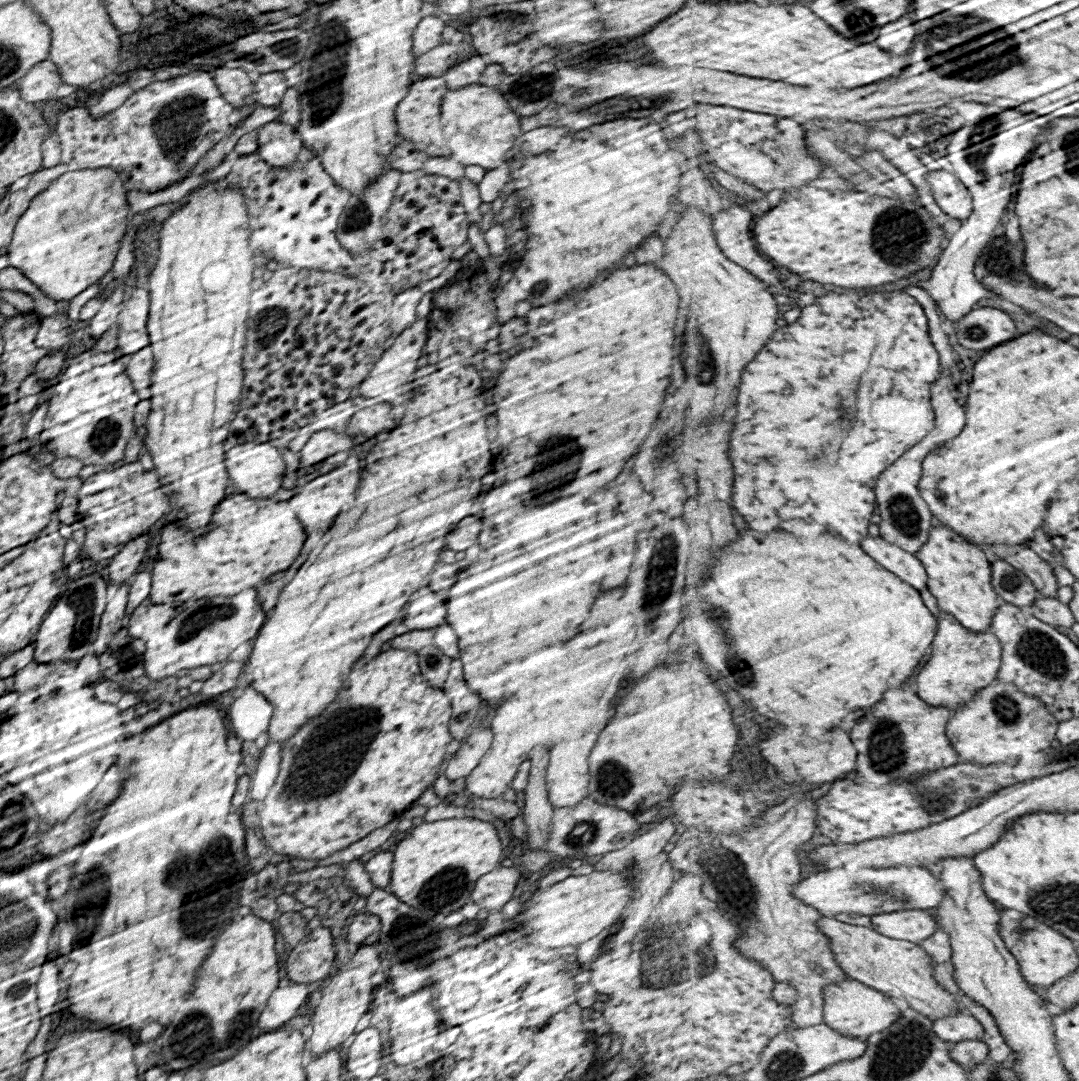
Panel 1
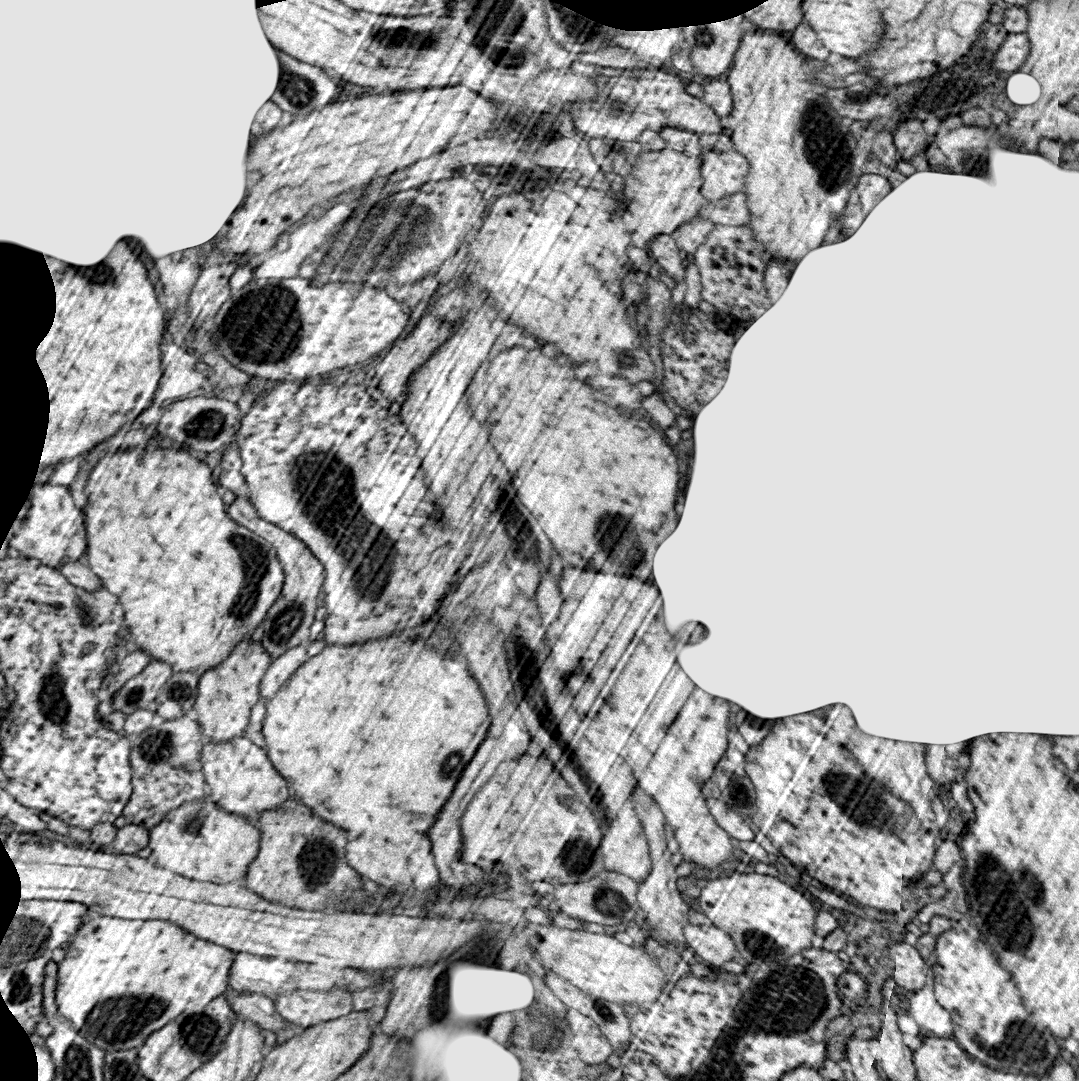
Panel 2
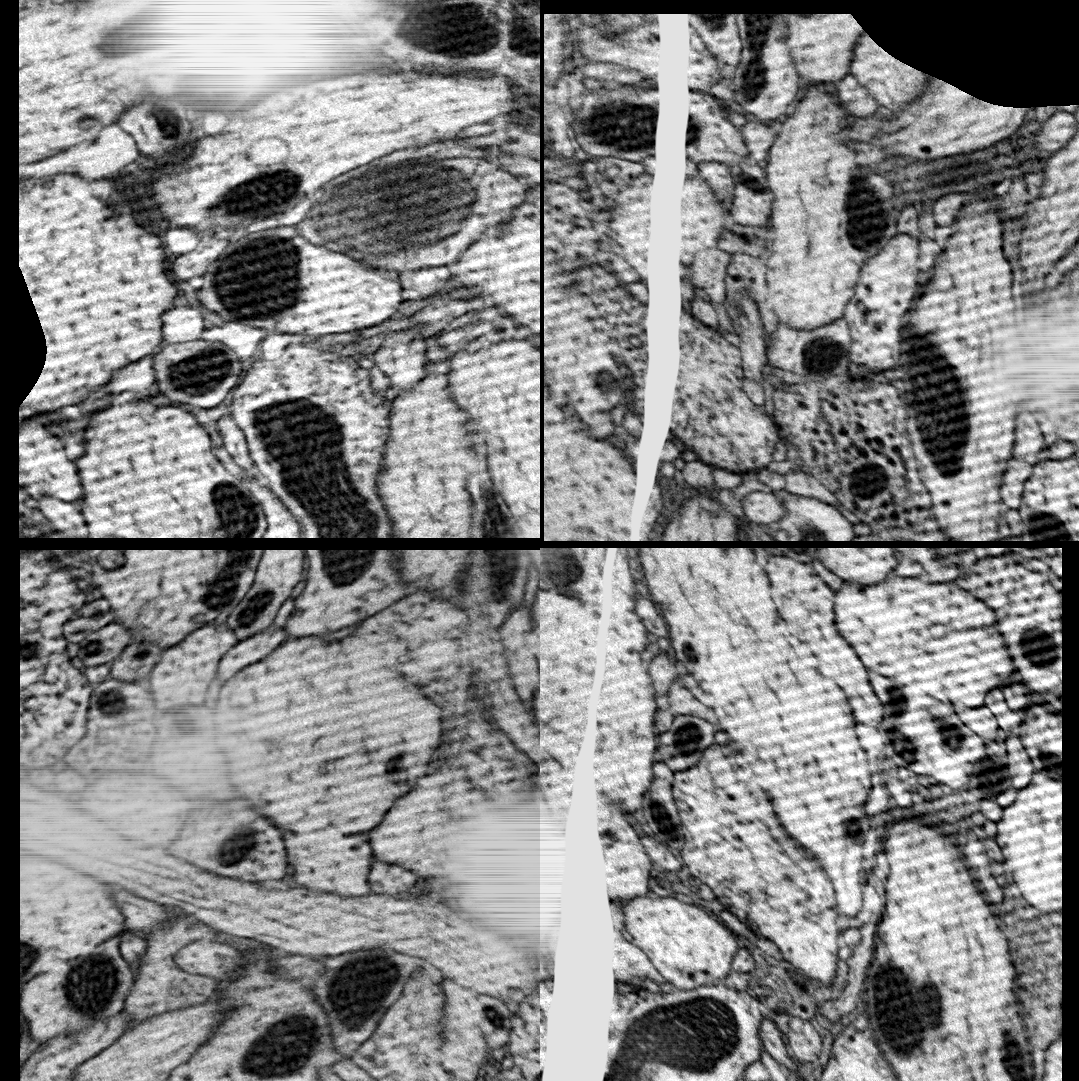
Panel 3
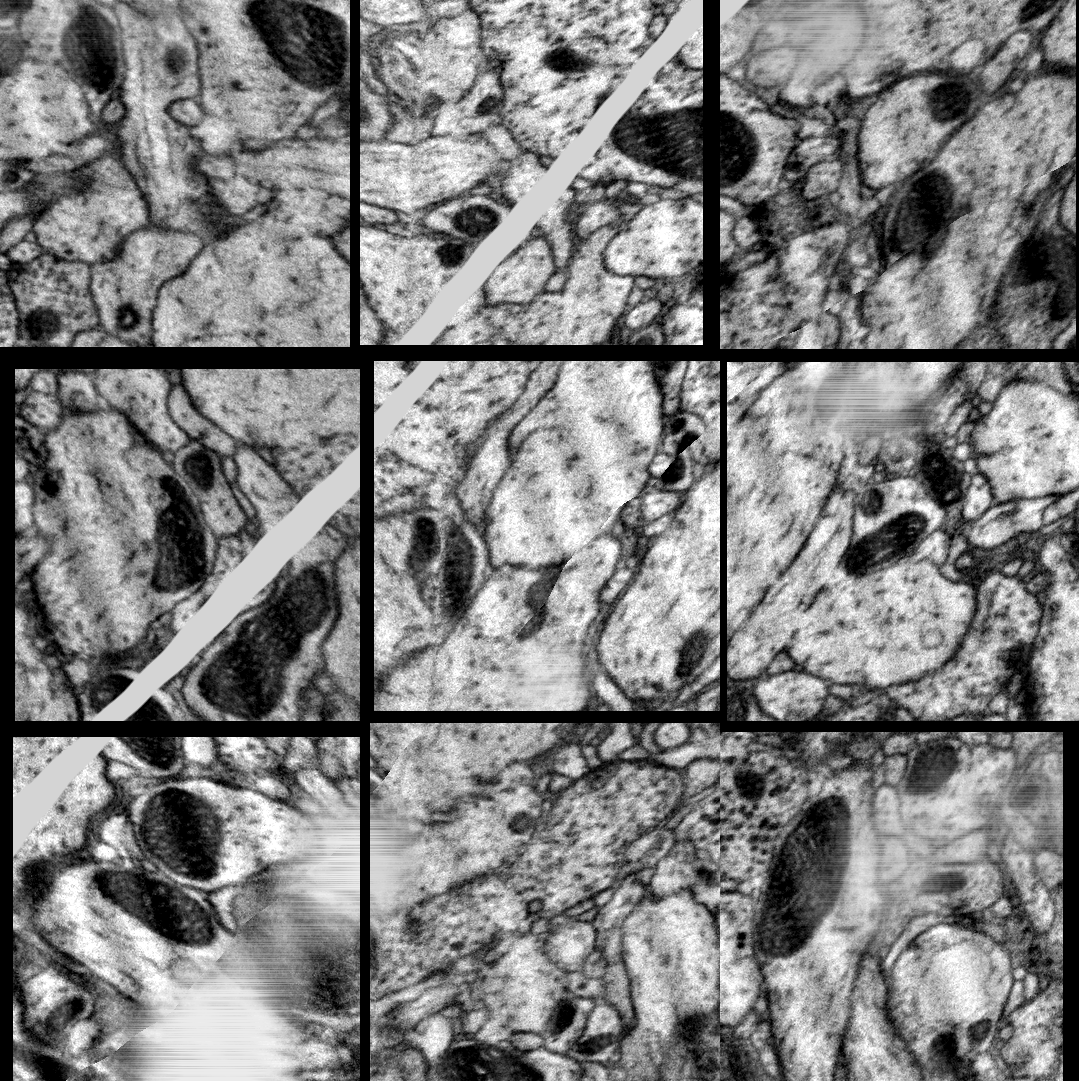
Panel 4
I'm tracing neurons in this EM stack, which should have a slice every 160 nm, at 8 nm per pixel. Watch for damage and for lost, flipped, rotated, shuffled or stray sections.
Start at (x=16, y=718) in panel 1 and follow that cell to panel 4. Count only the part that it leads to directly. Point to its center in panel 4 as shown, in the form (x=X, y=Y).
(x=1033, y=442)

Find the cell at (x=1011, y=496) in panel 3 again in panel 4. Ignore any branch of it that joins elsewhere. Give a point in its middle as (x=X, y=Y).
(x=888, y=814)

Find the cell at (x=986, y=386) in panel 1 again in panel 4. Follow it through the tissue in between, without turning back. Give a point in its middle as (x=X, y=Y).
(x=125, y=536)

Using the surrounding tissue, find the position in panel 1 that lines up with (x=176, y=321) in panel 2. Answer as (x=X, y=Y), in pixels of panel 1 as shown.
(x=994, y=225)

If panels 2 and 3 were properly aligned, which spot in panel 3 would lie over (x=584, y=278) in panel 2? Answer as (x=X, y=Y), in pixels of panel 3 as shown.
(x=584, y=294)

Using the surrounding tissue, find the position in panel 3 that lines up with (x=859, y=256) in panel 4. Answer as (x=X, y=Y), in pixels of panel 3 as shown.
(x=843, y=958)

